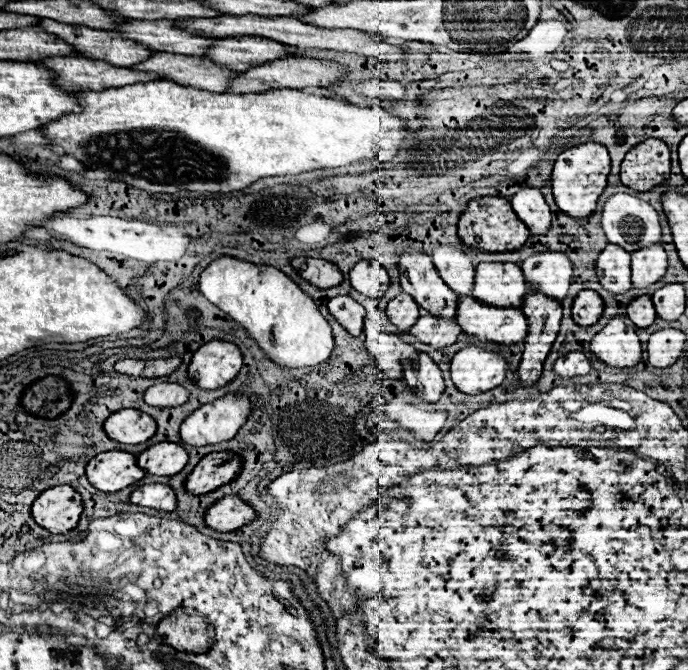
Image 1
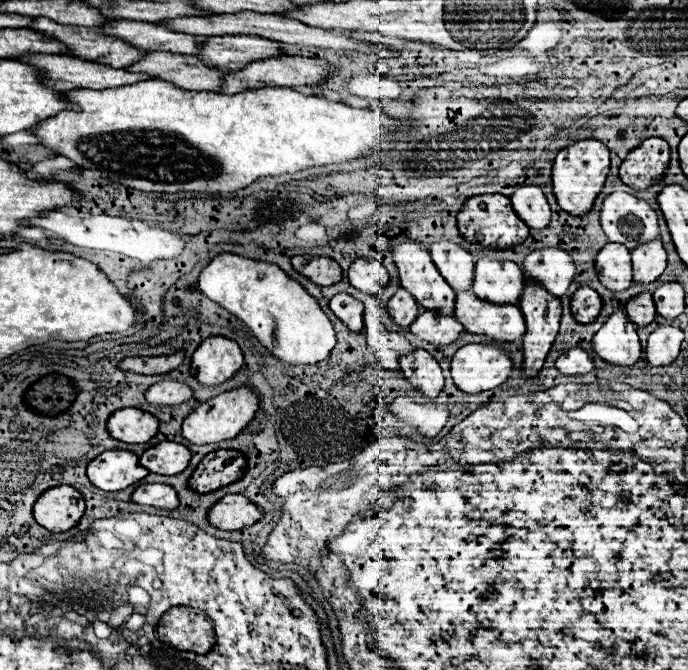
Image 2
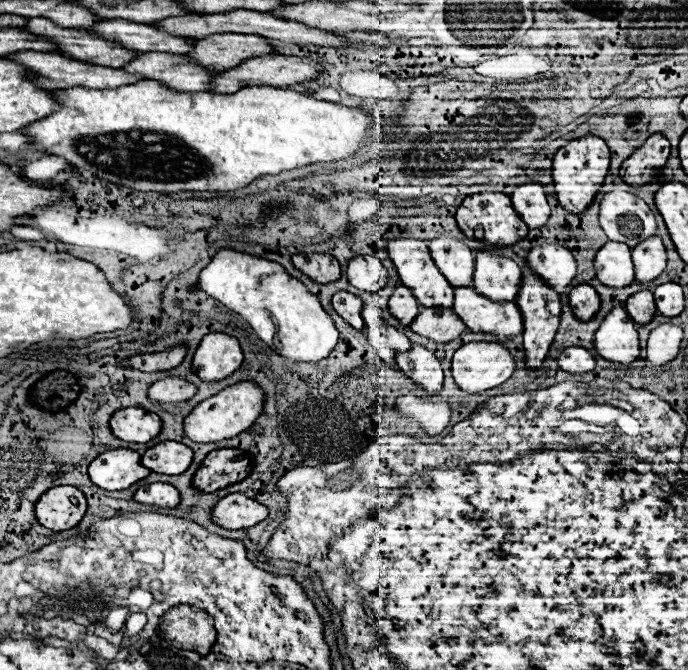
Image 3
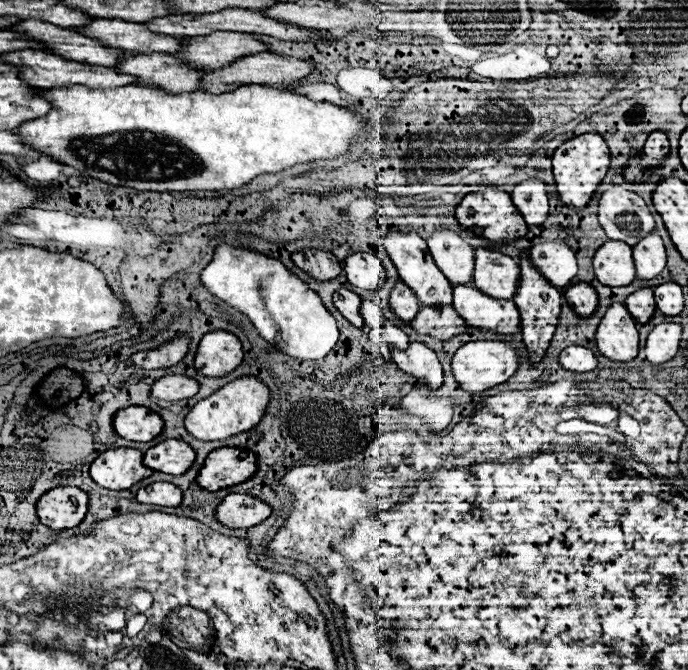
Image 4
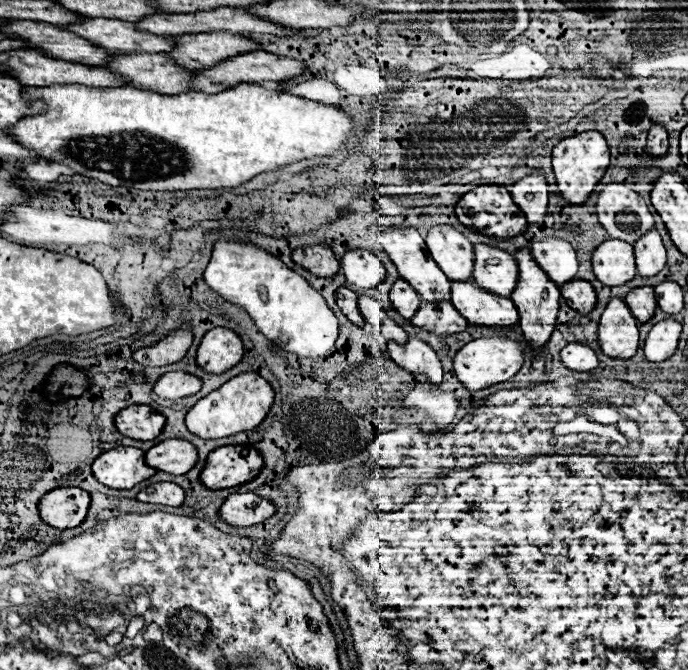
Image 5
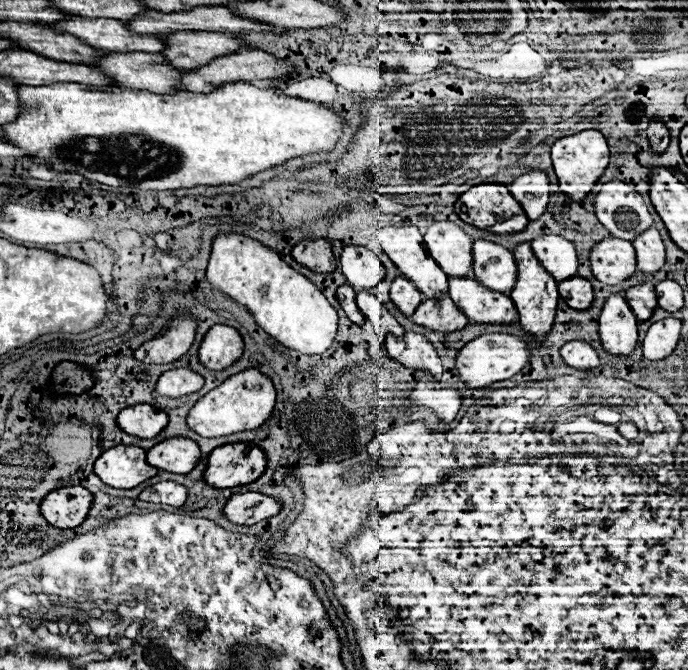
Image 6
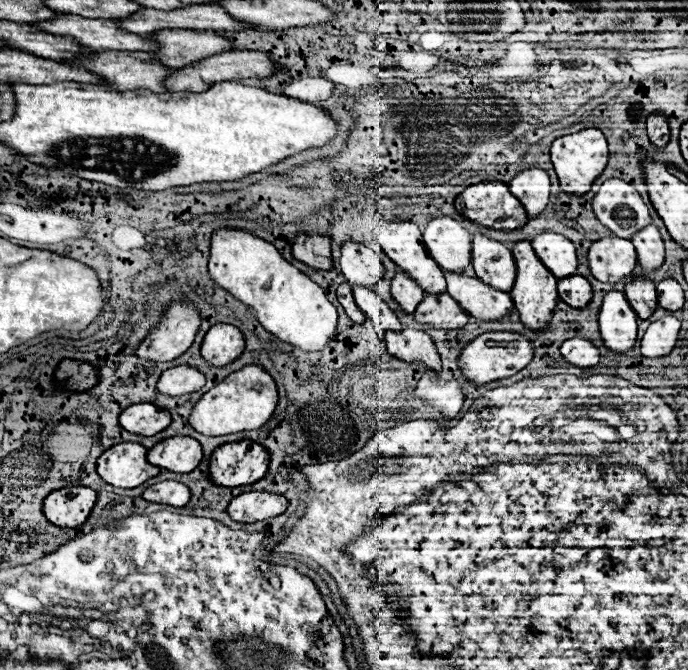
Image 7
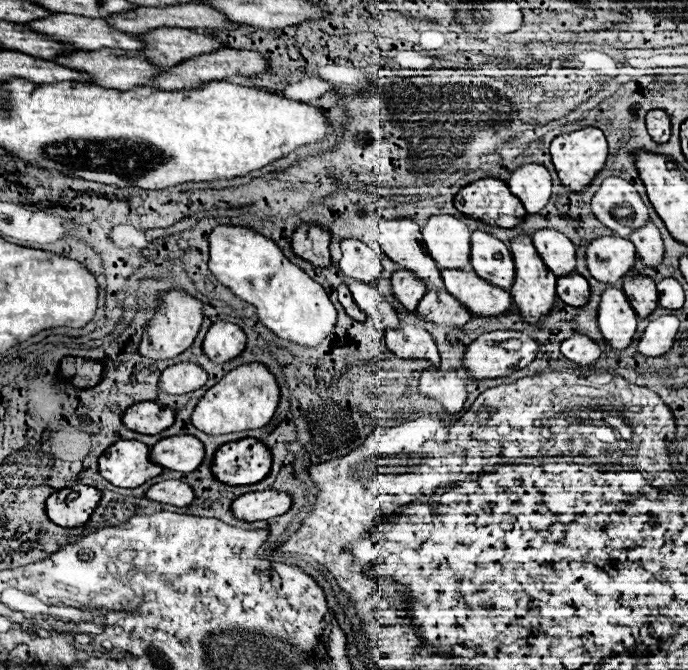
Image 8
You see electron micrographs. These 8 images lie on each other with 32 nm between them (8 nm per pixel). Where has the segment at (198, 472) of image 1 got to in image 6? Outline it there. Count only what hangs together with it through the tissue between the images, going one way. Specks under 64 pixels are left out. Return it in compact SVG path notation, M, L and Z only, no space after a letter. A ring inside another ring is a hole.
M252 442L228 444L212 450L206 480L214 488L234 488L258 480L266 470L266 454Z

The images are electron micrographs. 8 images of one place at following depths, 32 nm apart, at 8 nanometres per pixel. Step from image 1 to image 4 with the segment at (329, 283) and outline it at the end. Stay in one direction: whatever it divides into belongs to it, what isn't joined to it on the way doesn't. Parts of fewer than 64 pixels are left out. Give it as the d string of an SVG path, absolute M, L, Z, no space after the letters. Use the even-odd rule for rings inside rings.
M298 250L292 254L292 260L298 268L314 276L316 280L332 280L342 272L340 262L332 252L326 250Z

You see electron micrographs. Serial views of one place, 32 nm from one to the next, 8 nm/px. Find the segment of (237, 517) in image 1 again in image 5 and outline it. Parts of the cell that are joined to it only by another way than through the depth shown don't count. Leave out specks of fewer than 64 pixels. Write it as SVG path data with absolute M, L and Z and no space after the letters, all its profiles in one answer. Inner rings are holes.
M254 492L232 494L220 508L220 516L232 526L254 526L276 514L274 502Z

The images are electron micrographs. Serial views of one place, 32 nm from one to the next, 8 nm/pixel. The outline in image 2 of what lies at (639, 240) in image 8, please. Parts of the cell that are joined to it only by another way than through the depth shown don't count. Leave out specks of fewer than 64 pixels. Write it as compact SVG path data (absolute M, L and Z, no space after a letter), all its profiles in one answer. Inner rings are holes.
M660 238L634 248L632 264L634 264L634 284L648 284L658 280L666 268L666 250Z

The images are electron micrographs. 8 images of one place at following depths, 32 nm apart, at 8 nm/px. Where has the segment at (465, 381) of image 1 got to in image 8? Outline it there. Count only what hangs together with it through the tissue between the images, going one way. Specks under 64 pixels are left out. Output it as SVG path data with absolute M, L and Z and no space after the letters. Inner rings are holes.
M494 330L486 332L480 338L476 338L464 356L464 368L468 368L470 376L476 380L488 380L488 378L502 378L510 376L514 370L520 370L528 366L538 354L538 342L530 338L526 332L520 330Z

